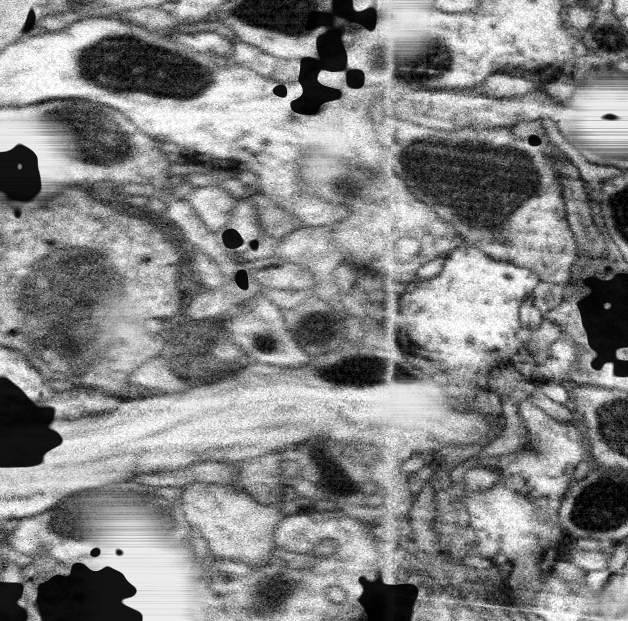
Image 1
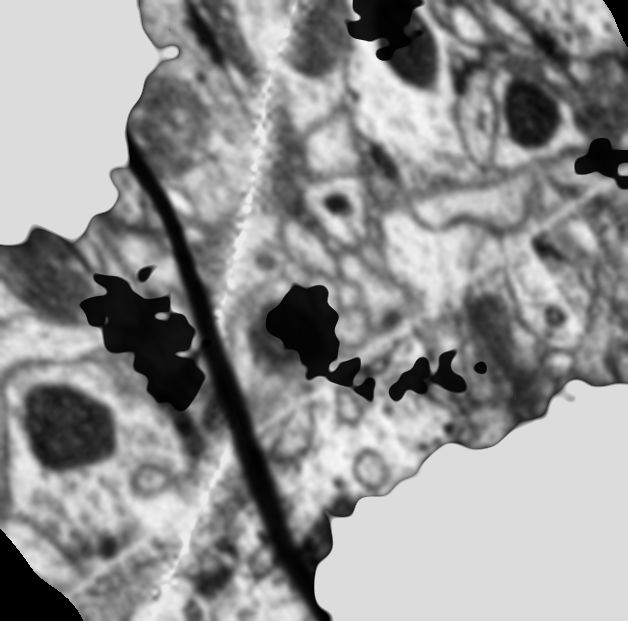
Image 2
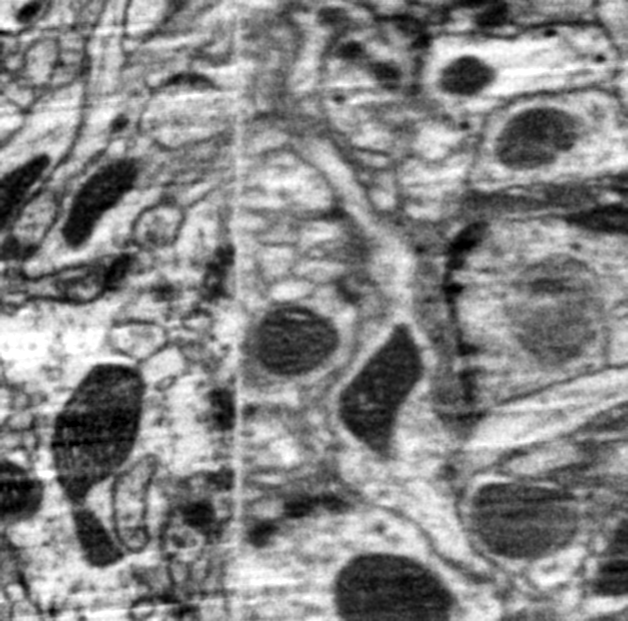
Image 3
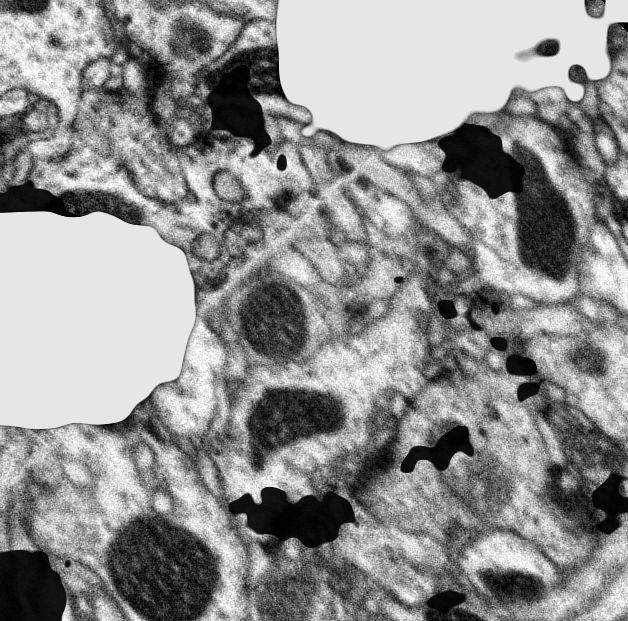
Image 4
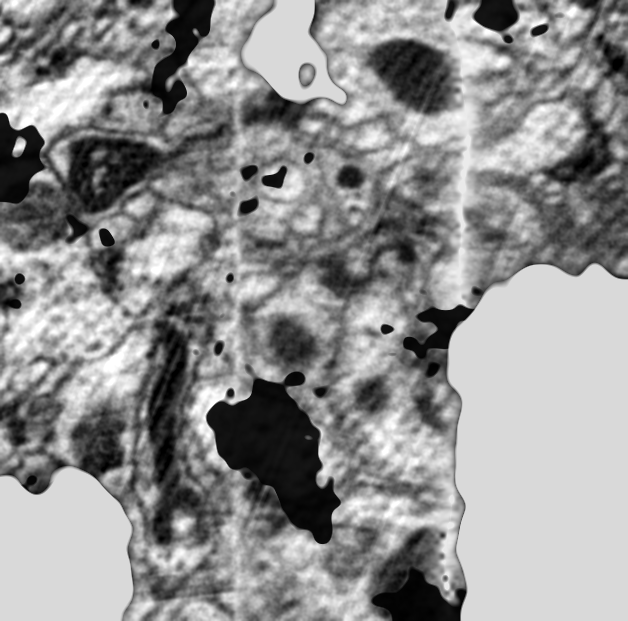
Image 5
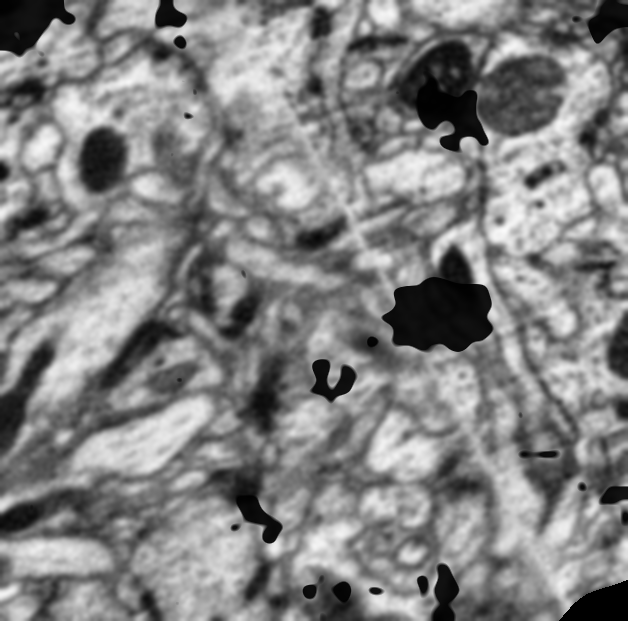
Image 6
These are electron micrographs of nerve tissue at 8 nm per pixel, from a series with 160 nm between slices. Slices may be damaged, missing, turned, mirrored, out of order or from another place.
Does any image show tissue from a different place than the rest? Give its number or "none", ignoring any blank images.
none

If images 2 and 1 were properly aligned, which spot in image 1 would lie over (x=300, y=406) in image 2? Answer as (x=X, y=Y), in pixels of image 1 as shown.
(x=393, y=358)

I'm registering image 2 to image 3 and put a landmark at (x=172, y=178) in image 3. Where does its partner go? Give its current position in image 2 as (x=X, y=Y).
(x=495, y=343)

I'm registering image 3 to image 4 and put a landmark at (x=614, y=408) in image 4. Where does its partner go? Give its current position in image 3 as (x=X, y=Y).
(x=587, y=152)

